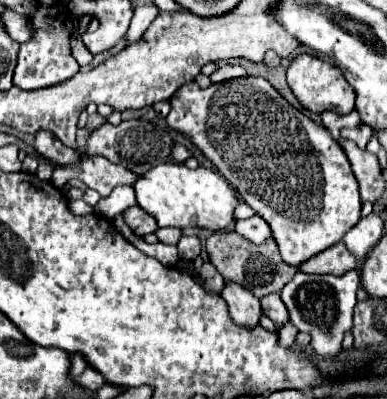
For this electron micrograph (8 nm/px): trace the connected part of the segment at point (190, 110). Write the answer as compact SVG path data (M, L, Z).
M246 76L246 78L232 78L232 80L226 80L222 84L210 84L208 88L200 88L196 82L186 82L180 92L176 92L172 98L170 98L170 114L166 118L168 126L176 132L180 132L182 136L186 136L192 146L204 154L216 168L218 172L240 192L242 200L252 206L272 228L272 236L280 248L280 254L282 254L282 260L292 264L292 266L298 266L302 264L304 260L312 258L314 254L334 246L334 242L340 242L342 236L360 220L360 208L362 208L362 202L360 202L360 196L358 196L358 182L354 180L354 174L352 174L352 168L350 168L350 162L348 162L348 156L344 154L342 146L338 140L332 138L332 134L322 128L322 124L316 124L314 120L310 120L308 116L304 116L300 110L296 110L294 106L290 106L282 96L280 92L264 78L256 78L256 76Z

